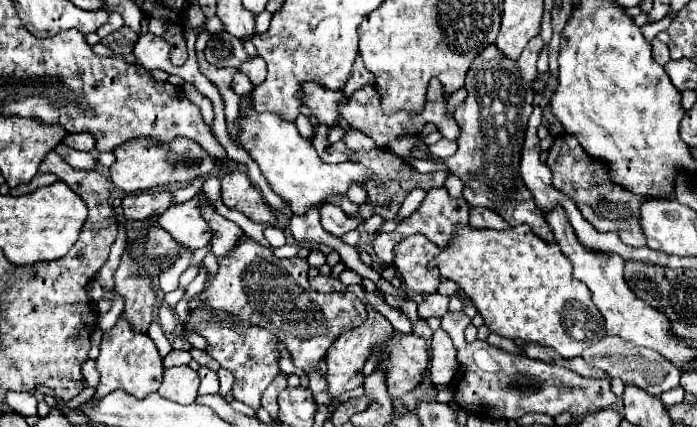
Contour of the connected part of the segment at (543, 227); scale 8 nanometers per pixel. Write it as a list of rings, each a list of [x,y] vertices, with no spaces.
[[[493,47],[493,51],[487,49],[475,59],[475,65],[467,71],[463,87],[467,91],[467,99],[455,111],[455,119],[461,127],[461,135],[457,139],[459,149],[453,157],[445,161],[449,171],[463,181],[463,197],[469,201],[471,207],[481,205],[493,209],[511,227],[525,223],[541,239],[553,243],[553,233],[517,171],[527,121],[533,113],[531,83],[523,81],[521,87],[517,61],[505,59],[505,55],[501,55],[501,51]]]

